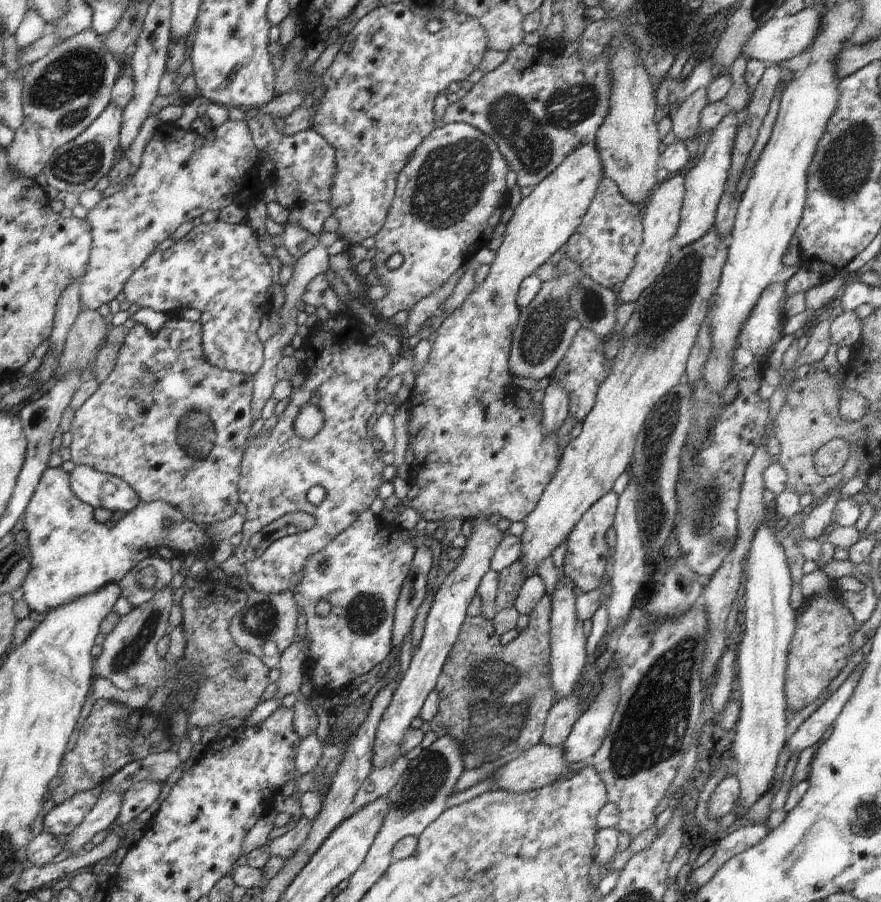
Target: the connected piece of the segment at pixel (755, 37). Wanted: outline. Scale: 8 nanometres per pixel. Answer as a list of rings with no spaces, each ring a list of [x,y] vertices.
[[[809,5],[795,15],[781,13],[774,16],[752,33],[752,36],[742,46],[739,57],[744,56],[744,58],[748,58],[748,61],[756,58],[756,60],[762,60],[765,63],[790,60],[797,54],[803,53],[806,47],[810,46],[817,33],[820,21],[820,9]]]

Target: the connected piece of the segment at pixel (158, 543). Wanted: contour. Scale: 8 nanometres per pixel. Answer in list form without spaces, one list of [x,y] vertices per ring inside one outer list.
[[[48,467],[26,507],[24,529],[29,534],[31,550],[30,568],[22,583],[23,599],[32,611],[40,614],[49,613],[55,608],[74,602],[87,594],[96,592],[105,584],[119,582],[136,566],[150,555],[156,554],[159,547],[172,548],[179,557],[194,554],[207,541],[203,525],[193,523],[185,517],[182,510],[164,501],[145,503],[140,501],[134,509],[113,528],[99,523],[93,515],[93,508],[82,502],[70,488],[69,474],[62,467]]]

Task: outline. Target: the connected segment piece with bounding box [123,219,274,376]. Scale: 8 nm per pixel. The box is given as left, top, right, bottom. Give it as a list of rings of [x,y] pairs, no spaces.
[[[216,219],[200,223],[164,251],[156,249],[126,281],[123,292],[131,304],[161,313],[194,308],[201,314],[201,347],[217,369],[254,376],[263,363],[263,344],[257,335],[261,316],[274,311],[266,297],[272,267],[247,220],[233,225]]]

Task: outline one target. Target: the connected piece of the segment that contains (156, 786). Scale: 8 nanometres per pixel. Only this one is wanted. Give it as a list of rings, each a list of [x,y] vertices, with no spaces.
[[[142,781],[133,784],[125,792],[118,818],[114,822],[116,828],[120,829],[122,825],[136,819],[149,809],[158,800],[162,787],[162,781]]]

